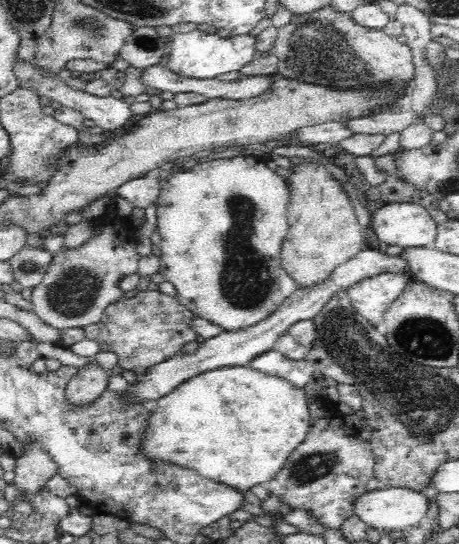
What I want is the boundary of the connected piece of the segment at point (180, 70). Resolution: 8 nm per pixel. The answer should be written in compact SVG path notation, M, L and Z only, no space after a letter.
M194 30L185 34L173 34L170 40L171 53L168 55L167 69L185 78L207 80L225 72L241 70L257 57L256 36L243 34L241 36L221 37Z

